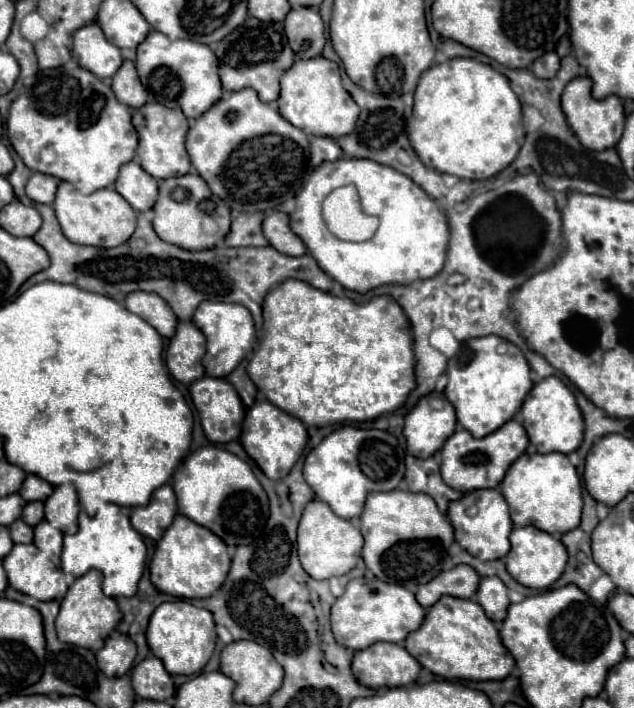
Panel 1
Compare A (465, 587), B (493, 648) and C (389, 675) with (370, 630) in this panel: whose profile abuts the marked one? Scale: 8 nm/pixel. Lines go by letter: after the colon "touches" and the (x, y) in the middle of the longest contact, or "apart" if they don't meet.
A: touches (418, 602)
B: touches (417, 628)
C: touches (377, 642)

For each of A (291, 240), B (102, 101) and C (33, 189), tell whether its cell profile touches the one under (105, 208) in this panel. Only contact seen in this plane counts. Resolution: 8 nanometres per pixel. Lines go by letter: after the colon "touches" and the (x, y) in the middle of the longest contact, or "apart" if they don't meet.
A: apart
B: touches (82, 191)
C: touches (56, 192)

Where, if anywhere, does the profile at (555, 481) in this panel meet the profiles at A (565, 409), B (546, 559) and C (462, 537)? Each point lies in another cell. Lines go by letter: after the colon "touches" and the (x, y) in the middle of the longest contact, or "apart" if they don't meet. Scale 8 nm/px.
A: touches (552, 452)
B: touches (538, 528)
C: touches (507, 507)

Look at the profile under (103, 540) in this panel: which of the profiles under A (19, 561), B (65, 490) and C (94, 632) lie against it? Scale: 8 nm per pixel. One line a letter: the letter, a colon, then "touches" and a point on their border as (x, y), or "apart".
A: touches (63, 572)
B: touches (77, 526)
C: touches (101, 582)

